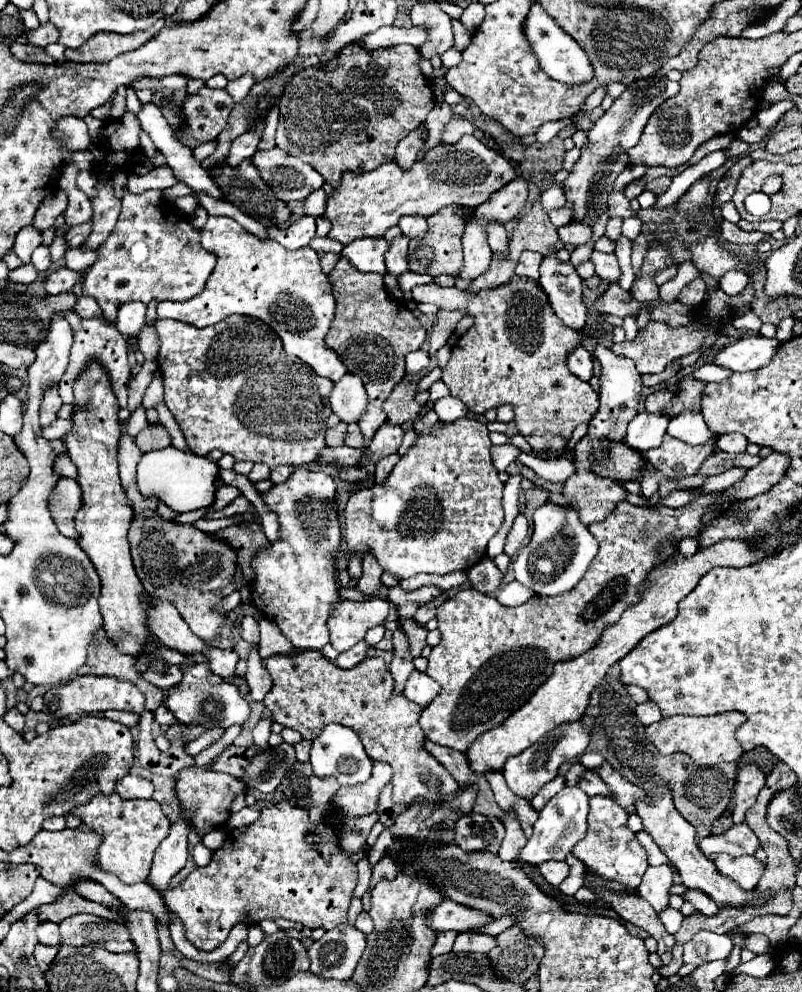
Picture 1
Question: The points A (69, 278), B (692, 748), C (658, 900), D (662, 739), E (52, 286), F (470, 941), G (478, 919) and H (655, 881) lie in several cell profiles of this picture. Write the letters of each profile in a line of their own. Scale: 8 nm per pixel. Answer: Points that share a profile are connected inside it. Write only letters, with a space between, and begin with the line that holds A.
A E
B D
C H
F
G

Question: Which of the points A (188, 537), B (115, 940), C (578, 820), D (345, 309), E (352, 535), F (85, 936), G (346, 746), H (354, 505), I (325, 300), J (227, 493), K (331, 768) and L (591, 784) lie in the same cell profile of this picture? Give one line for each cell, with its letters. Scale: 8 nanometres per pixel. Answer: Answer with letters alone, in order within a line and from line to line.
A
B F
C
D
E H
G K
I
J
L

